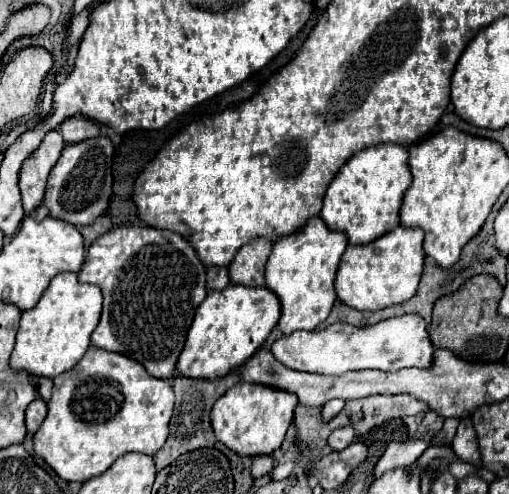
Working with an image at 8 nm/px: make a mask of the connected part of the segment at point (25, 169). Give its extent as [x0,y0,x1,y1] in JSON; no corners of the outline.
[19,131,65,213]

